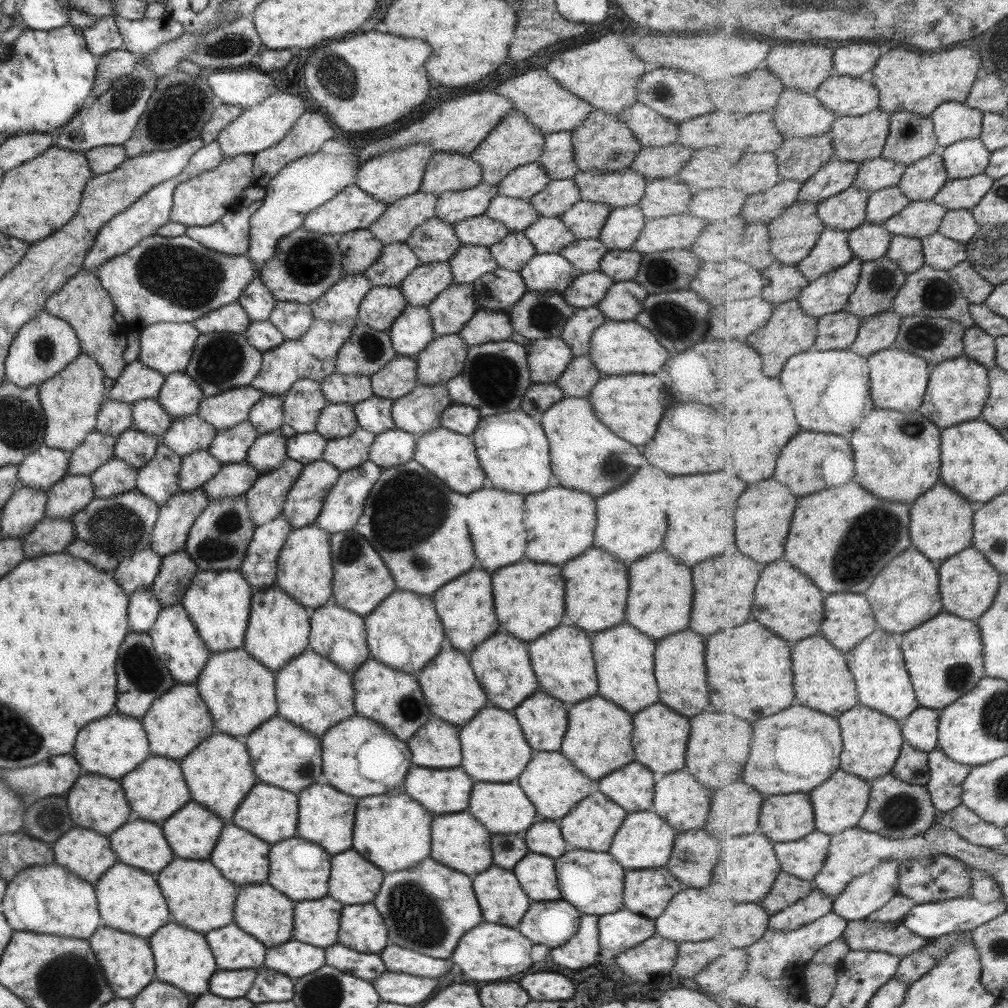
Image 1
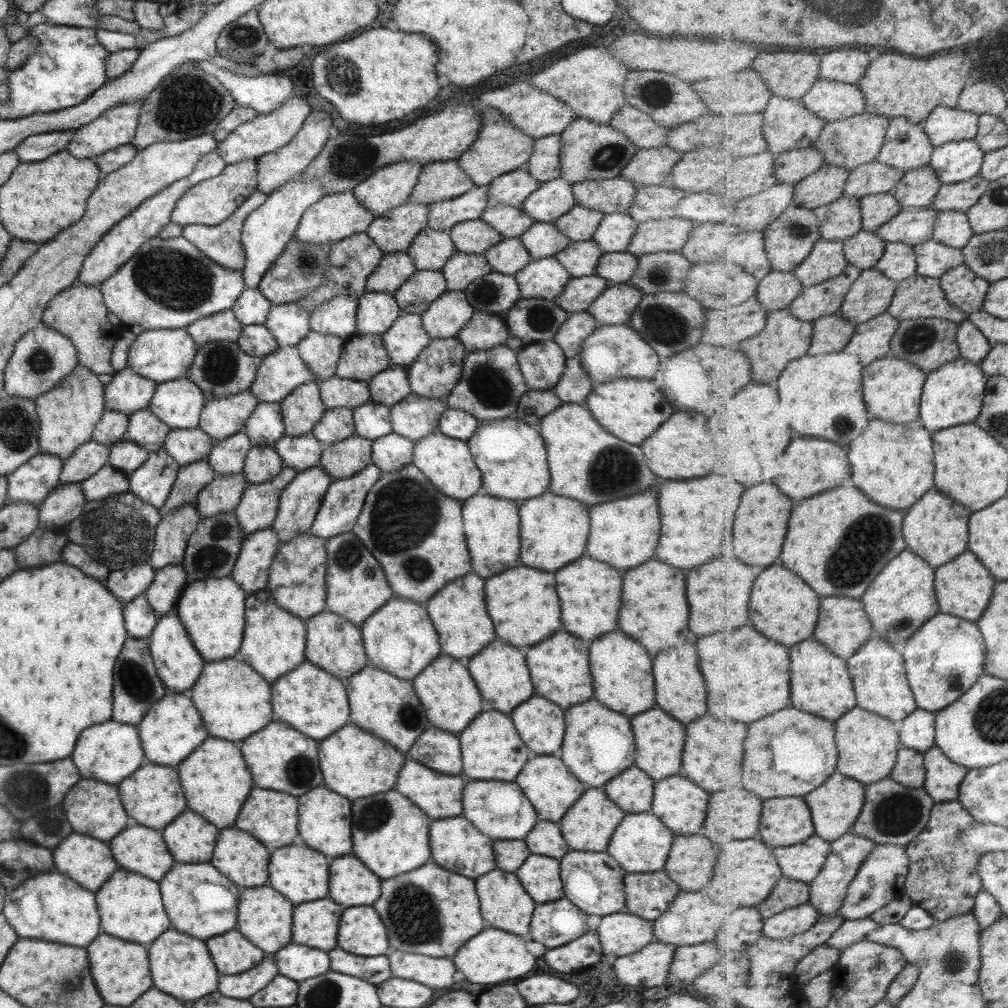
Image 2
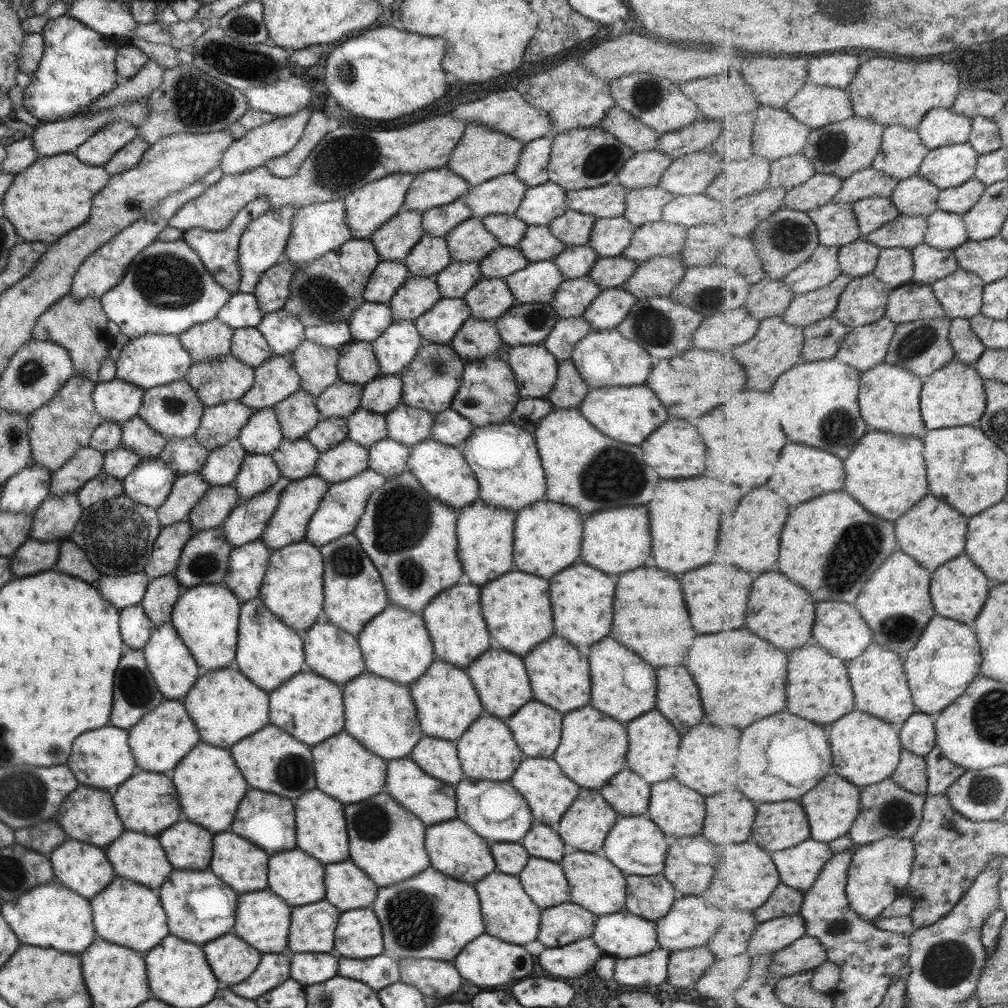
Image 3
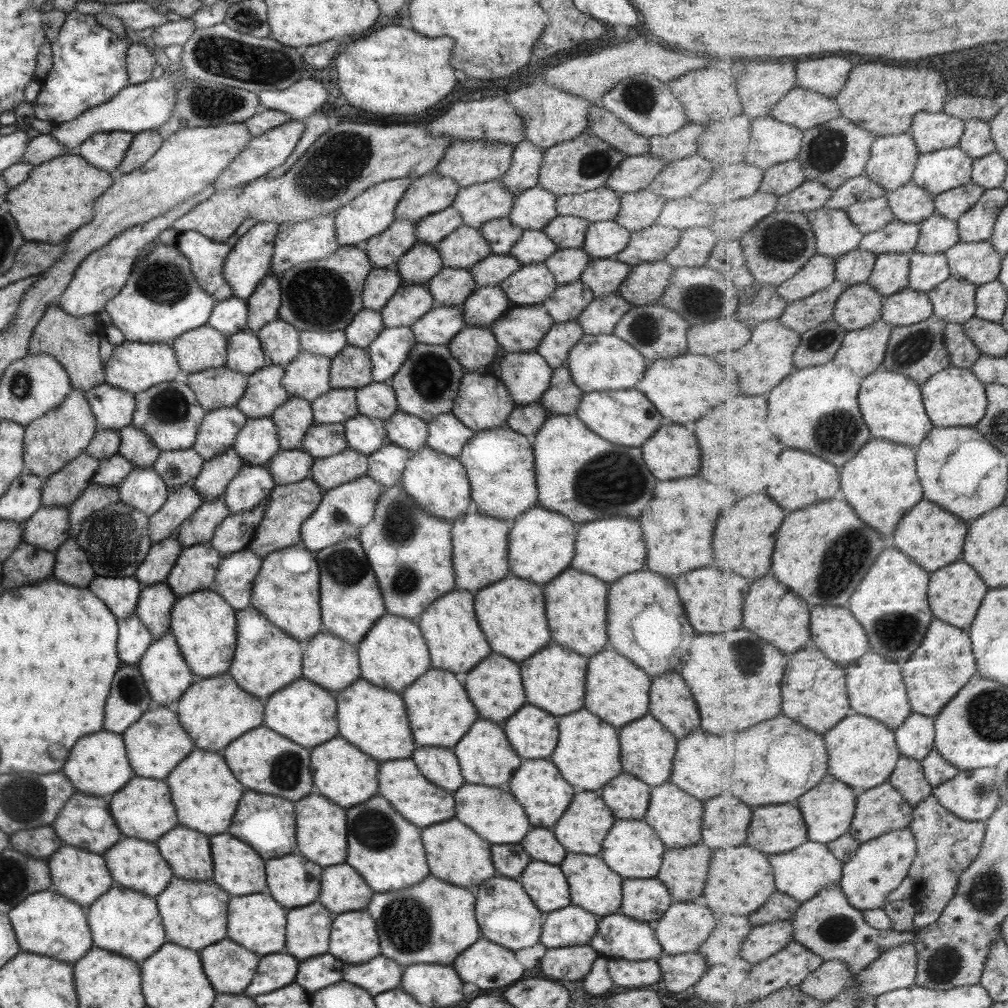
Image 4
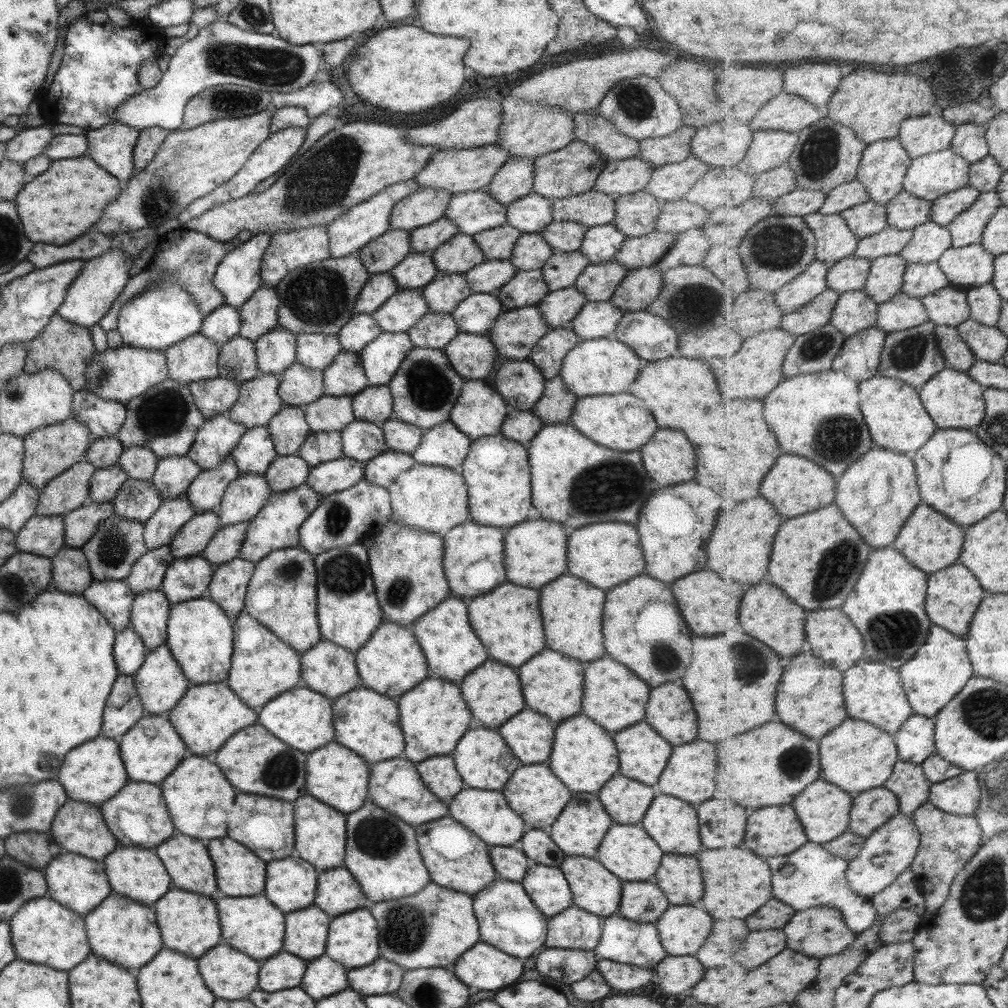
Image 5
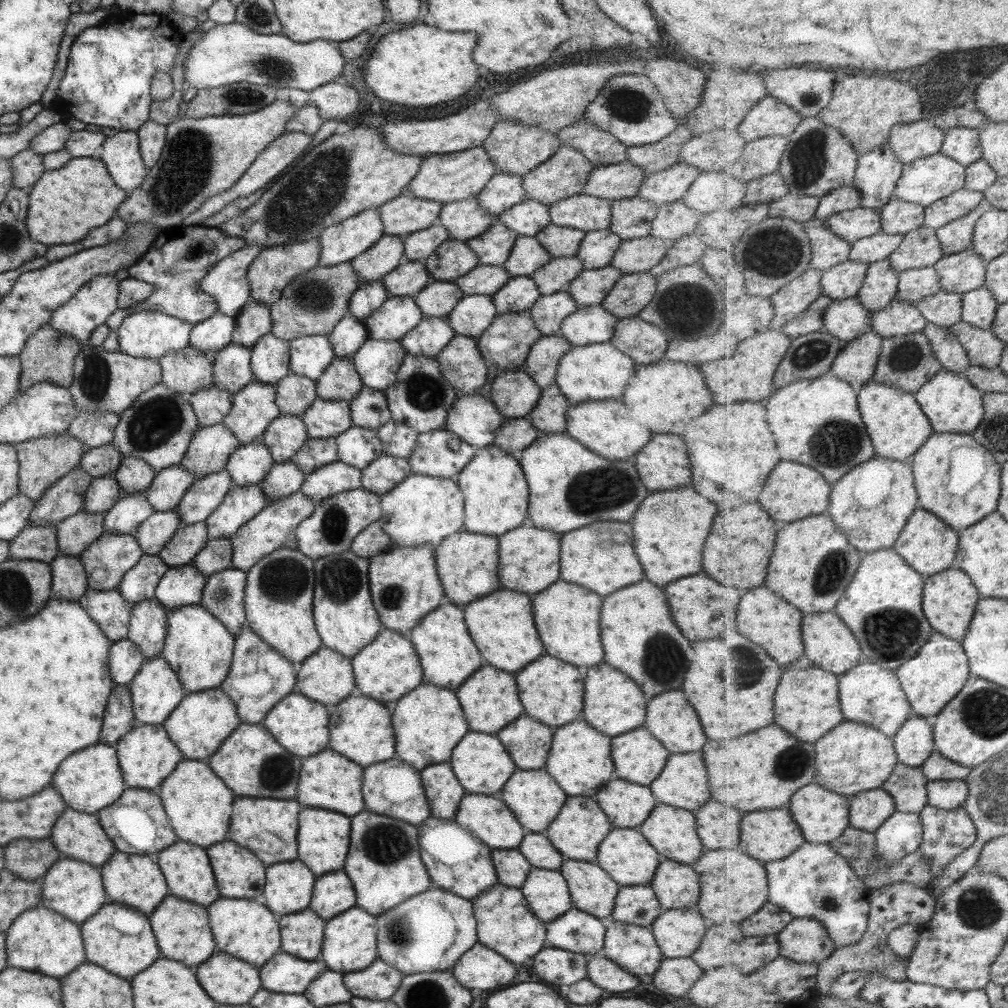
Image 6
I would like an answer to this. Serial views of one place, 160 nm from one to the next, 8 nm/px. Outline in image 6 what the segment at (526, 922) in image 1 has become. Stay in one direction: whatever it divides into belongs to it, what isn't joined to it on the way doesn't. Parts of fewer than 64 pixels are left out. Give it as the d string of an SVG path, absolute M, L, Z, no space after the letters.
M572 907L553 921L544 923L544 927L544 947L577 952L587 957L601 953L606 924L592 915Z

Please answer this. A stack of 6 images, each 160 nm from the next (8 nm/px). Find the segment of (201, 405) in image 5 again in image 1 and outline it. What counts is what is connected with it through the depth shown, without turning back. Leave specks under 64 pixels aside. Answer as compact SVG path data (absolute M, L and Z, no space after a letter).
M211 332L199 334L184 373L199 385L203 398L247 386L259 372L262 353L247 344L241 334Z

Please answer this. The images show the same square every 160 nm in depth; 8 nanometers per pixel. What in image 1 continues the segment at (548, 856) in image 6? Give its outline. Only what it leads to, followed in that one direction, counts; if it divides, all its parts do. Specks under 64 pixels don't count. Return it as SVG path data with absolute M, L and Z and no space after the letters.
M535 822L525 832L527 834L523 836L524 843L528 850L535 854L559 858L568 849L559 828L553 822Z

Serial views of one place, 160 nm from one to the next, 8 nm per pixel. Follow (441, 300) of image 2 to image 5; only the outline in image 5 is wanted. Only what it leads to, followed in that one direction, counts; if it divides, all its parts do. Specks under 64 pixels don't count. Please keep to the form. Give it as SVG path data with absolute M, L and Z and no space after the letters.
M428 310L406 333L415 348L442 350L458 328L450 314Z

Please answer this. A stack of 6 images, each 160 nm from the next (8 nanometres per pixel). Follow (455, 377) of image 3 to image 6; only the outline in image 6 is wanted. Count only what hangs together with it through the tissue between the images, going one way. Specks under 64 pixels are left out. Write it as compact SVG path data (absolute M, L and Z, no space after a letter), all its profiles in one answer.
M406 354L397 370L395 382L383 392L392 422L419 433L444 427L449 408L457 399L455 389L442 377L436 359Z

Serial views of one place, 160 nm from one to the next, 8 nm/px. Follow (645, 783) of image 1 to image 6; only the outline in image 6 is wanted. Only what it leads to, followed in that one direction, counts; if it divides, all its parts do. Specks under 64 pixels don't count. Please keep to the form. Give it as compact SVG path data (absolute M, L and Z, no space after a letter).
M613 778L595 793L595 801L613 828L621 829L638 828L657 803L648 786Z

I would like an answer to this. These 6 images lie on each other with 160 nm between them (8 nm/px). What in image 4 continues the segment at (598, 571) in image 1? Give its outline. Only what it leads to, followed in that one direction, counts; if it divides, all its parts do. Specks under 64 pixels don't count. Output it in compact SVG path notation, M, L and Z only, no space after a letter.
M570 567L543 586L549 636L555 644L579 656L593 656L608 647L606 637L606 594L608 584Z

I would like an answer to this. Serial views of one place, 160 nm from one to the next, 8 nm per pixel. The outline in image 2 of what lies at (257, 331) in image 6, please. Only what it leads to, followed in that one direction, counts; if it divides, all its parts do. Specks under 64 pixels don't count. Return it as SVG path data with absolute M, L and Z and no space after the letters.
M288 241L284 251L269 265L256 288L271 305L294 303L301 295L306 295L317 286L326 271L329 246Z

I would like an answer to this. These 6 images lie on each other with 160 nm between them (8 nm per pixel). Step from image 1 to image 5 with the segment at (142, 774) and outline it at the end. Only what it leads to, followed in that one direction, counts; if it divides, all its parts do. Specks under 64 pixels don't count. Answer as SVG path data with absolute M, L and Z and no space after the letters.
M130 781L126 783L125 786L121 787L121 790L117 791L109 800L101 803L100 815L102 816L102 821L106 824L109 832L113 835L113 838L117 841L118 845L131 847L131 838L125 836L125 832L117 826L117 820L119 818L127 818L127 820L141 820L141 816L145 818L147 826L149 826L149 838L147 842L143 844L143 848L155 848L158 844L165 842L169 837L173 835L173 826L171 826L171 819L167 816L167 809L165 806L165 801L160 793L159 784L149 784L147 782L133 782Z

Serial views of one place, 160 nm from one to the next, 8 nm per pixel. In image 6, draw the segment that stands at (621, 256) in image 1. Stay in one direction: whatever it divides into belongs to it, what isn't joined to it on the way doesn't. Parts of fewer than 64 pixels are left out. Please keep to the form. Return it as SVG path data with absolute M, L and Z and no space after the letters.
M610 265L595 270L583 269L567 284L566 290L579 308L600 305L621 275L621 272Z

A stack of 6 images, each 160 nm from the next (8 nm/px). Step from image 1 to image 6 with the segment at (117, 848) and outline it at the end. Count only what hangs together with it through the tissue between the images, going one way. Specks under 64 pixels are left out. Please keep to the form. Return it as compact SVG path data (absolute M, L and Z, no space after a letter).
M116 850L98 869L108 901L136 909L145 916L151 915L169 894L163 874L153 857Z

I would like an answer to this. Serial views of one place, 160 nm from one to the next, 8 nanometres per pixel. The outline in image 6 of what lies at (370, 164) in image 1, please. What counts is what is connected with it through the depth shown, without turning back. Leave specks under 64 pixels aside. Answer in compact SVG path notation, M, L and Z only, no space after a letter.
M377 208L364 210L351 218L327 226L318 236L318 266L335 266L365 252L383 236Z

